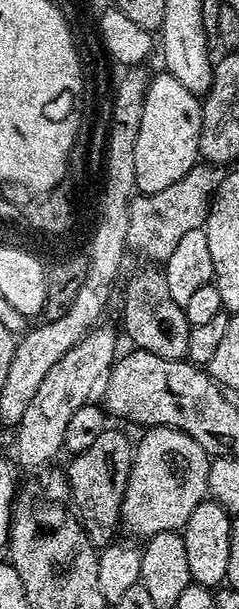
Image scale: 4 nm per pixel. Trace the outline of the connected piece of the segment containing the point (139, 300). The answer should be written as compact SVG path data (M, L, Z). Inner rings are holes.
M146 267L139 273L134 273L130 277L130 282L126 285L126 298L122 301L122 325L126 328L126 333L131 337L133 348L143 349L152 355L160 355L160 359L183 360L188 351L188 335L191 325L186 318L186 310L168 291L165 272L158 267Z

